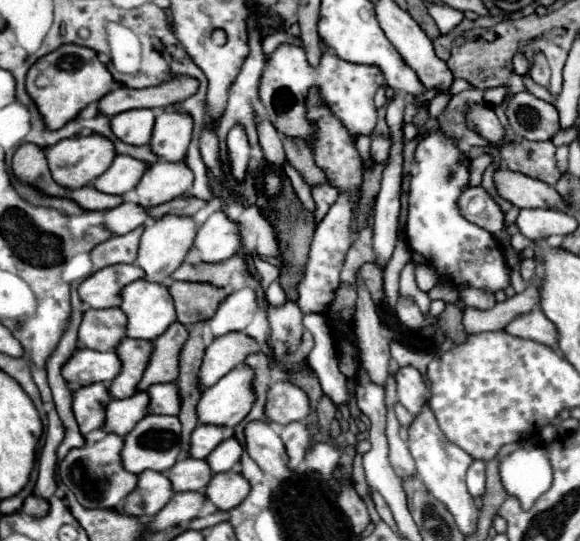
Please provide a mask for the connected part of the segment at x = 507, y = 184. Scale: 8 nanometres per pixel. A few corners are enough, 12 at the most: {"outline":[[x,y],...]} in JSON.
{"outline":[[500,168],[500,196],[518,208],[560,208],[550,184]]}

